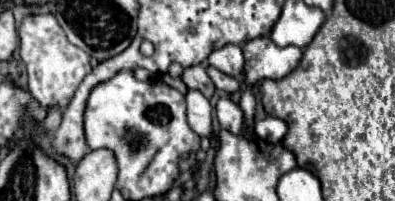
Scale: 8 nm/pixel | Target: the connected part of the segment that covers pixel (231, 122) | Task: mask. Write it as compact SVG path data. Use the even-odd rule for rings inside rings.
M220 98L218 106L216 106L216 116L218 116L218 122L224 130L230 130L232 134L240 132L240 128L242 128L242 110L230 98Z

